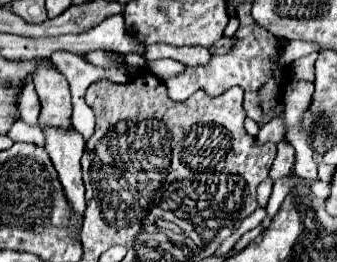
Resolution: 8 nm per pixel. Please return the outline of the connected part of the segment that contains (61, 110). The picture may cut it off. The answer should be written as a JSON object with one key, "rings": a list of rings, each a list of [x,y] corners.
{"rings":[[[41,64],[33,74],[33,84],[41,102],[39,126],[41,128],[63,128],[71,130],[71,94],[65,76],[51,64]]]}

